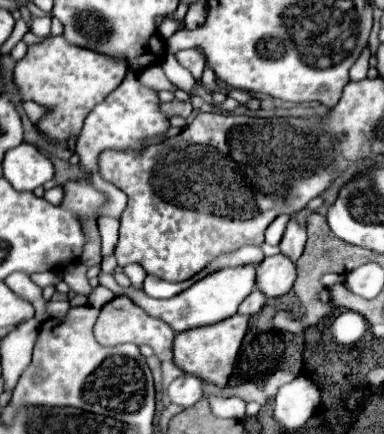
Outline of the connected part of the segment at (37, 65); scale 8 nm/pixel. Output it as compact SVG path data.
M50 36L28 46L26 56L16 64L14 82L24 100L38 102L50 110L50 114L40 120L38 130L54 140L66 140L74 134L74 124L84 124L88 112L124 80L126 68L122 58L80 48L70 44L64 36Z

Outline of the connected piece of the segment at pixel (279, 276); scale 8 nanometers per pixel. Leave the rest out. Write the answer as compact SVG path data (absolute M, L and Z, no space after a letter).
M282 254L264 258L258 266L258 290L262 290L268 298L284 296L292 290L296 280L296 264Z

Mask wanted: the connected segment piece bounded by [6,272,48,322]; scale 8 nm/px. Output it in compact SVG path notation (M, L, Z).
M12 272L8 278L6 278L6 284L18 294L22 296L24 300L28 298L28 302L36 308L36 320L38 322L44 322L48 318L48 312L46 312L46 300L42 298L42 288L36 286L28 274L24 272Z

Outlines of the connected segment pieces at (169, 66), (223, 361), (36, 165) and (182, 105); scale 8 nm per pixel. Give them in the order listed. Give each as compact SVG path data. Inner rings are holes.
M168 52L168 54L164 56L164 60L162 60L162 68L164 68L168 80L170 80L176 88L180 88L180 90L184 90L184 92L190 92L190 90L194 88L196 80L192 78L192 74L190 74L186 68L182 68L182 66L176 62L174 54Z
M234 314L222 322L216 322L216 324L184 330L184 332L176 334L176 340L174 340L174 364L188 374L200 376L206 382L226 386L246 330L248 330L246 314Z
M24 142L6 152L4 178L16 190L32 192L54 178L54 164L36 146Z
M172 100L172 102L160 102L160 112L170 120L172 116L178 116L178 114L184 114L184 118L190 116L192 112L192 106L190 102L180 102L180 100Z

